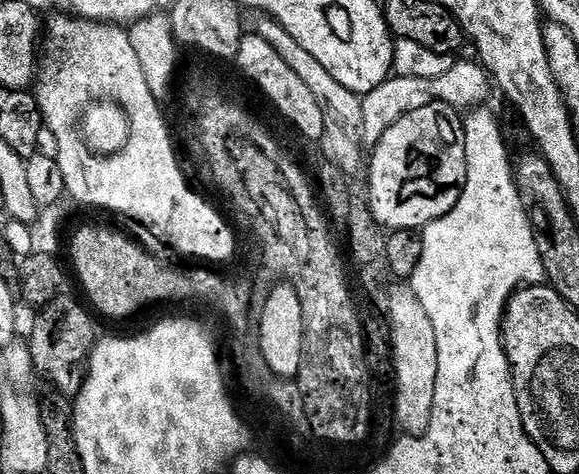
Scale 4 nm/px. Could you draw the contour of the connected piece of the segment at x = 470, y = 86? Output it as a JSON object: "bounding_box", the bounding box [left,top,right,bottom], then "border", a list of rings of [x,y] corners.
{"bounding_box":[362,61,493,133],"border":[[[455,61],[452,68],[447,73],[442,73],[439,77],[426,79],[425,77],[407,77],[395,75],[386,79],[377,89],[373,89],[369,94],[362,96],[363,119],[365,127],[374,133],[382,133],[387,128],[392,127],[402,115],[413,113],[421,109],[429,101],[437,103],[448,103],[450,107],[456,109],[475,109],[491,95],[493,91],[493,80],[482,62],[461,63]]]}

